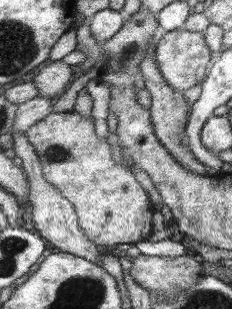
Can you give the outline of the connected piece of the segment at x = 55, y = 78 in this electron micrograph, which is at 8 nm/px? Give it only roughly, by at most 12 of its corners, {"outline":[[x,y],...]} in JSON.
{"outline":[[59,60],[40,69],[33,81],[40,96],[54,101],[74,78]]}

